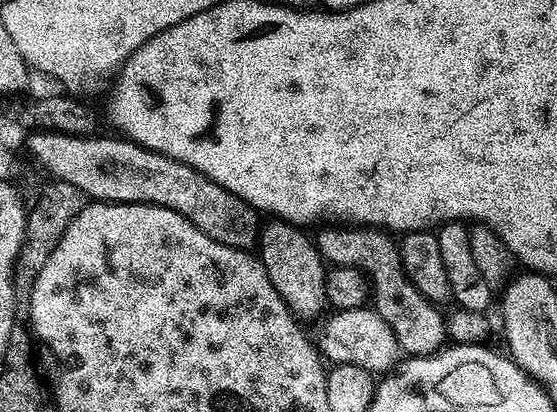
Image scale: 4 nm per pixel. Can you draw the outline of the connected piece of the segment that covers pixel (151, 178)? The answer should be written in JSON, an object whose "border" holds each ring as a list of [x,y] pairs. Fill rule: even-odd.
{"border":[[[36,131],[30,132],[27,138],[30,155],[50,173],[48,176],[79,187],[79,191],[83,191],[86,198],[118,205],[146,204],[167,207],[186,217],[192,225],[199,227],[199,231],[203,231],[203,235],[207,235],[215,243],[223,243],[227,247],[246,251],[254,248],[255,238],[259,233],[259,220],[257,221],[259,213],[252,205],[239,199],[239,195],[227,191],[210,177],[204,177],[199,170],[193,169],[187,163],[179,163],[162,153],[153,153],[124,136],[101,136],[73,136],[52,131]]]}

